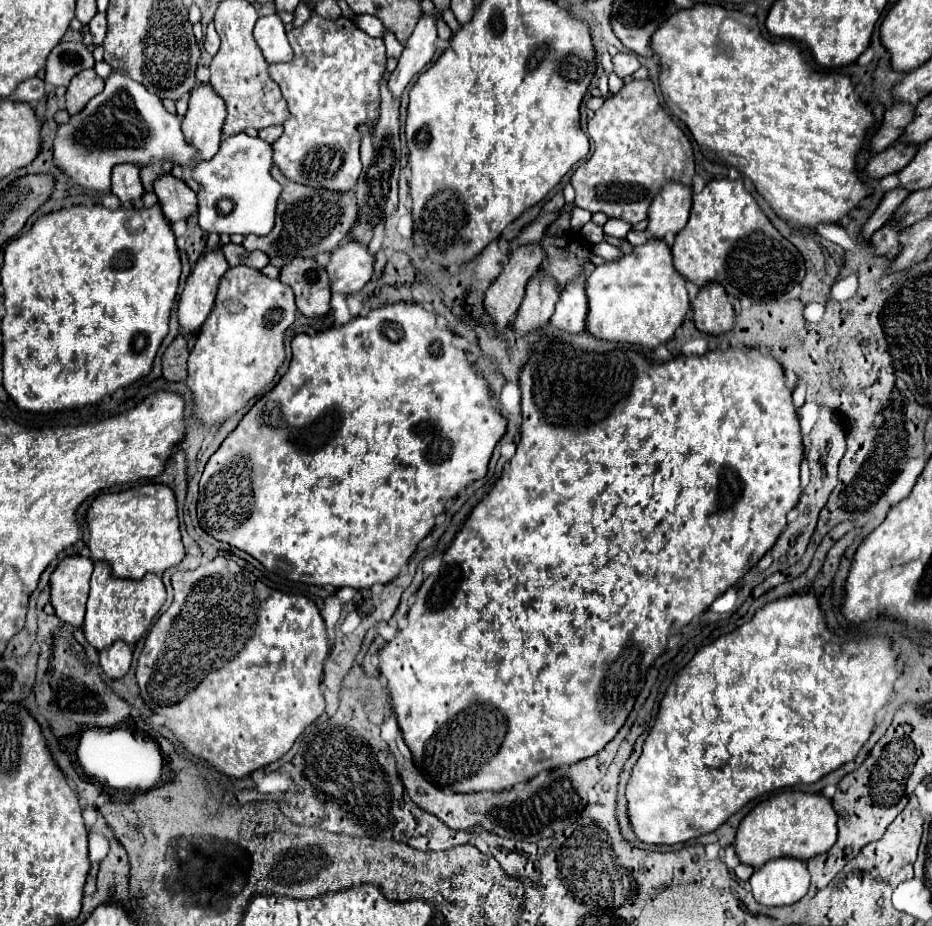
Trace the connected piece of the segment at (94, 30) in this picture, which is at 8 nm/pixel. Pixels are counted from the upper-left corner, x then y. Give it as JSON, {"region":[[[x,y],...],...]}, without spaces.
{"region":[[[97,12],[97,16],[89,22],[89,30],[93,34],[93,44],[101,44],[107,30],[107,16],[103,12]]]}

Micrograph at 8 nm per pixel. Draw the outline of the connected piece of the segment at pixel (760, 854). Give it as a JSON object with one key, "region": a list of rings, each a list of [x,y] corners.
{"region":[[[781,792],[759,802],[739,824],[735,838],[735,850],[743,864],[753,868],[781,856],[809,860],[817,854],[827,852],[837,840],[837,812],[831,800],[823,794],[809,792]]]}

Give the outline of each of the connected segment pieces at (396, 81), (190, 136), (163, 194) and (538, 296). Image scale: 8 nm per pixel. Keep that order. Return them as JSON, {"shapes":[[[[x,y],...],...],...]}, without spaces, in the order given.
{"shapes":[[[[423,14],[405,44],[397,68],[389,76],[389,88],[395,98],[401,98],[411,78],[431,62],[435,54],[435,40],[437,40],[437,16]]],[[[197,86],[191,92],[189,110],[183,118],[181,130],[185,140],[195,146],[199,160],[211,160],[219,150],[221,126],[225,120],[225,104],[211,86]]],[[[163,174],[153,182],[153,192],[159,198],[159,204],[171,222],[189,218],[197,210],[195,192],[173,174]]],[[[537,272],[537,276],[533,276],[527,284],[527,294],[521,302],[517,318],[513,320],[513,328],[521,334],[541,330],[553,316],[559,298],[561,290],[557,280],[547,272]]]]}

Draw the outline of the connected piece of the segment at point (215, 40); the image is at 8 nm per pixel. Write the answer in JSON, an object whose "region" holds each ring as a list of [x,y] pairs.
{"region":[[[213,22],[207,26],[207,34],[205,34],[205,50],[207,50],[209,54],[215,54],[215,52],[219,50],[219,34],[217,34]]]}

